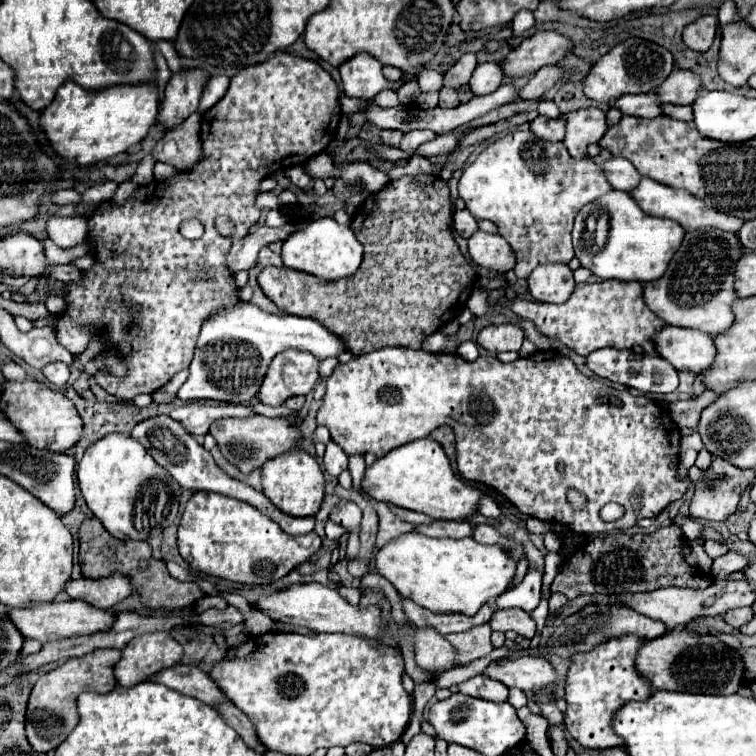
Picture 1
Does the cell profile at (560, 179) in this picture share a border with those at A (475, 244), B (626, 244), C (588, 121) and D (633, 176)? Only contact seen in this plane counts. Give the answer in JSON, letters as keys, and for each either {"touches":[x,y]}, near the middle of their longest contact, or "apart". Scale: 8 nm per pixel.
{"A":{"touches":[510,247]},"B":{"touches":[576,216]},"C":{"touches":[570,152]},"D":{"touches":[605,176]}}

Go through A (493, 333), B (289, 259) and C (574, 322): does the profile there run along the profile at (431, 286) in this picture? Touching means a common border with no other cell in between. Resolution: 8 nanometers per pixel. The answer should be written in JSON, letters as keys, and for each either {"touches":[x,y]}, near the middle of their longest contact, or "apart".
{"A":"apart","B":{"touches":[339,277]},"C":{"touches":[469,296]}}

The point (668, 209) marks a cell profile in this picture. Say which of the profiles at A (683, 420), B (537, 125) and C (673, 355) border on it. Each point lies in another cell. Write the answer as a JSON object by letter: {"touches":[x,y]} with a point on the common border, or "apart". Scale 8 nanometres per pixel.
{"A":"apart","B":"apart","C":"apart"}

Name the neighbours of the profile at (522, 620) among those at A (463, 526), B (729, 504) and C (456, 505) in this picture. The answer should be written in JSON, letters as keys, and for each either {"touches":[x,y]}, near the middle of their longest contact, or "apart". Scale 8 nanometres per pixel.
{"A":"apart","B":"apart","C":"apart"}

